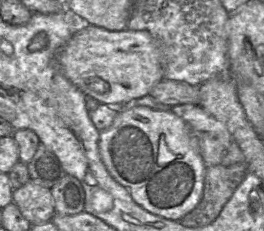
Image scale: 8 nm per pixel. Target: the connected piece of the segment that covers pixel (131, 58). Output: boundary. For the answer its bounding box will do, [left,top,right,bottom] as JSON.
[56,25,164,106]

